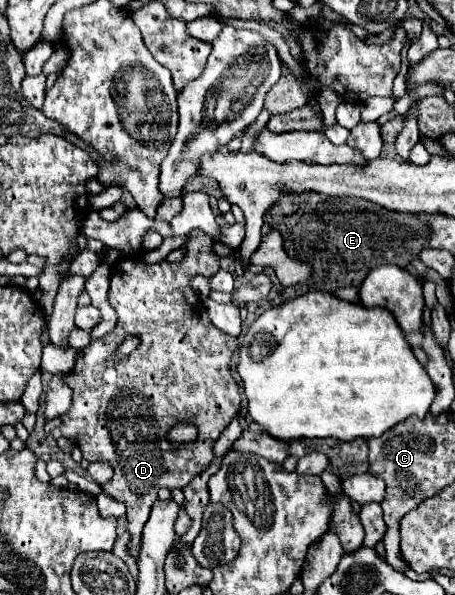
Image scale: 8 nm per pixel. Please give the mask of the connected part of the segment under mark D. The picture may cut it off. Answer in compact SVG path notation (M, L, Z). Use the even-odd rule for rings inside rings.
M200 229L192 231L190 237L192 239L186 243L186 257L180 263L162 261L148 265L136 257L124 257L112 265L120 267L112 269L110 279L110 305L118 315L116 327L112 333L98 341L90 341L88 347L78 351L76 365L66 375L66 383L70 383L70 389L74 391L72 407L60 417L62 425L52 431L54 439L68 437L74 441L86 461L108 461L114 467L114 477L102 487L102 491L126 503L128 531L132 533L128 547L134 559L138 559L142 527L150 515L150 507L158 499L158 489L184 489L196 475L206 471L212 463L212 447L216 439L240 411L238 385L230 373L230 361L238 349L238 341L210 323L206 307L190 287L190 279L194 275L212 277L220 269L218 257L210 249L214 241ZM128 335L140 337L140 345L130 353L130 357L116 361L114 353ZM180 421L190 421L198 427L198 443L190 443L190 447L178 447L178 451L174 451L174 447L166 443L166 431Z

